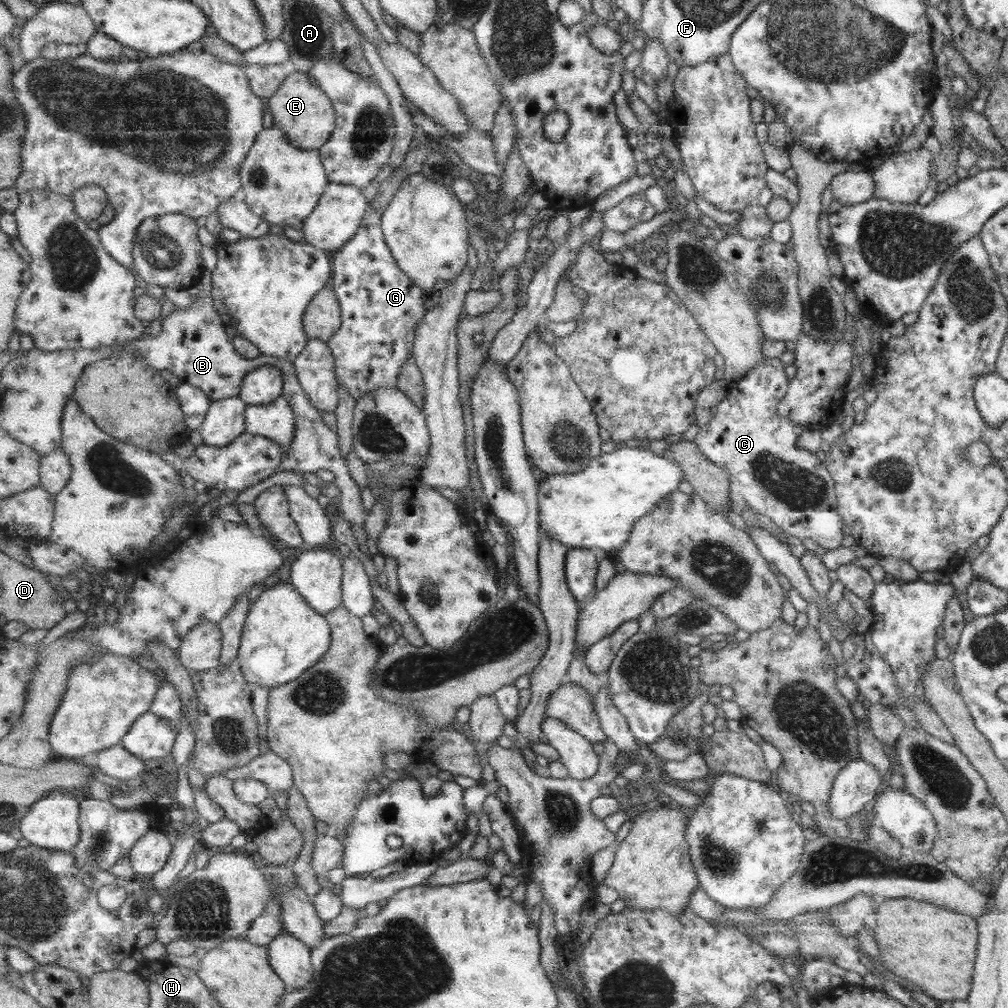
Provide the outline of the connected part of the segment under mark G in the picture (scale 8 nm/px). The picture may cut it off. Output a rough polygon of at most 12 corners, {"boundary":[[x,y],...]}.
{"boundary":[[371,206],[332,254],[327,343],[355,400],[398,389],[435,302]]}

